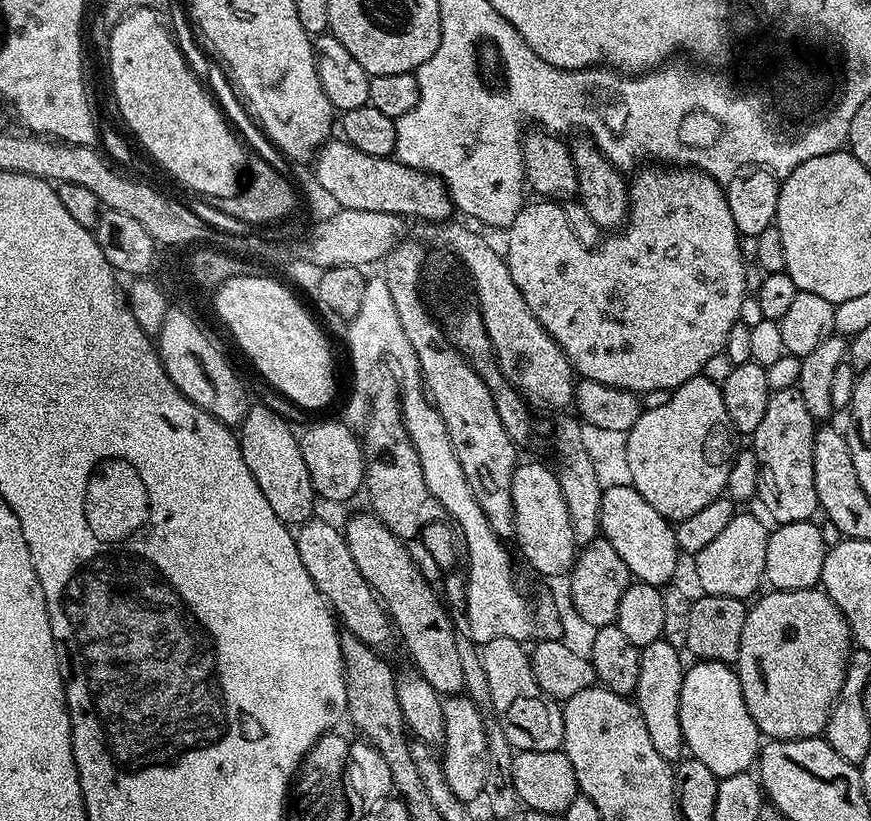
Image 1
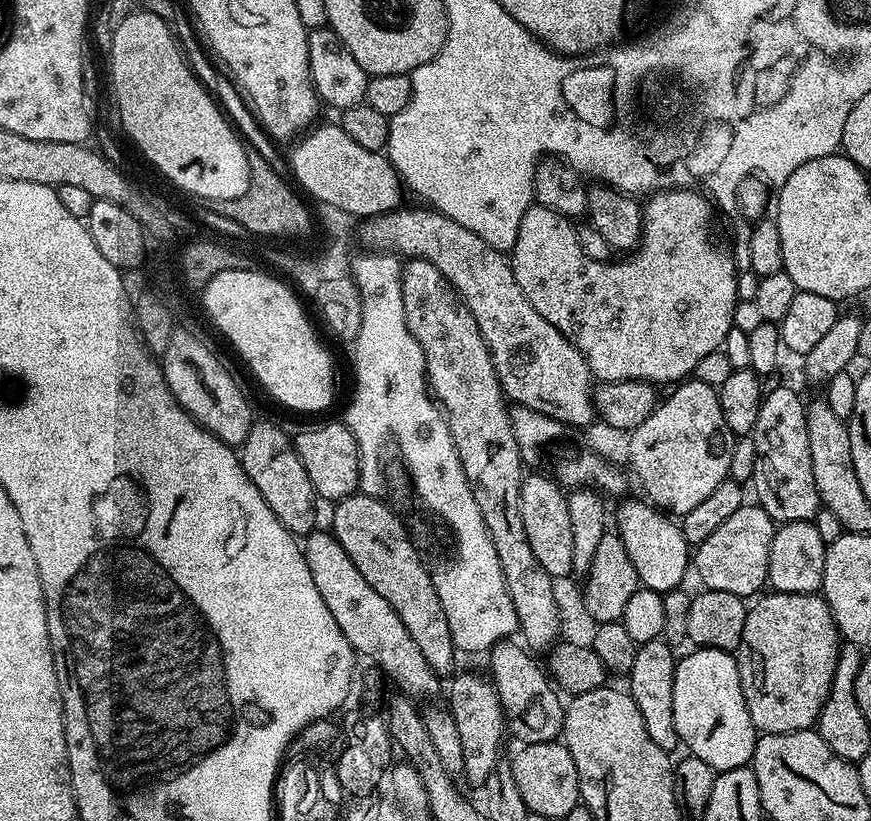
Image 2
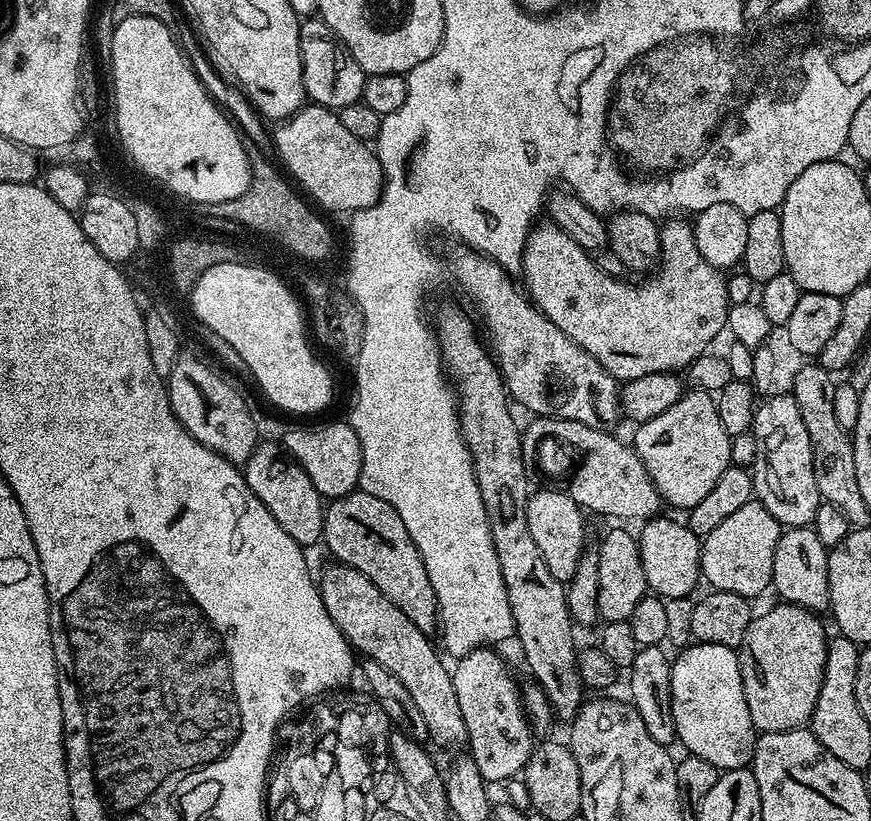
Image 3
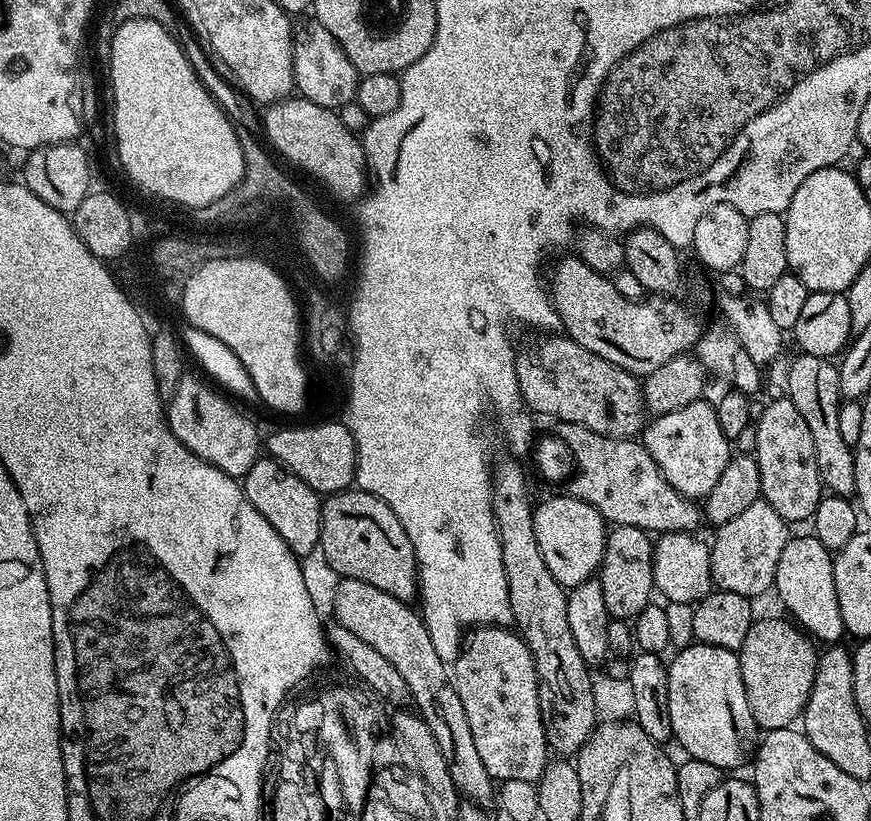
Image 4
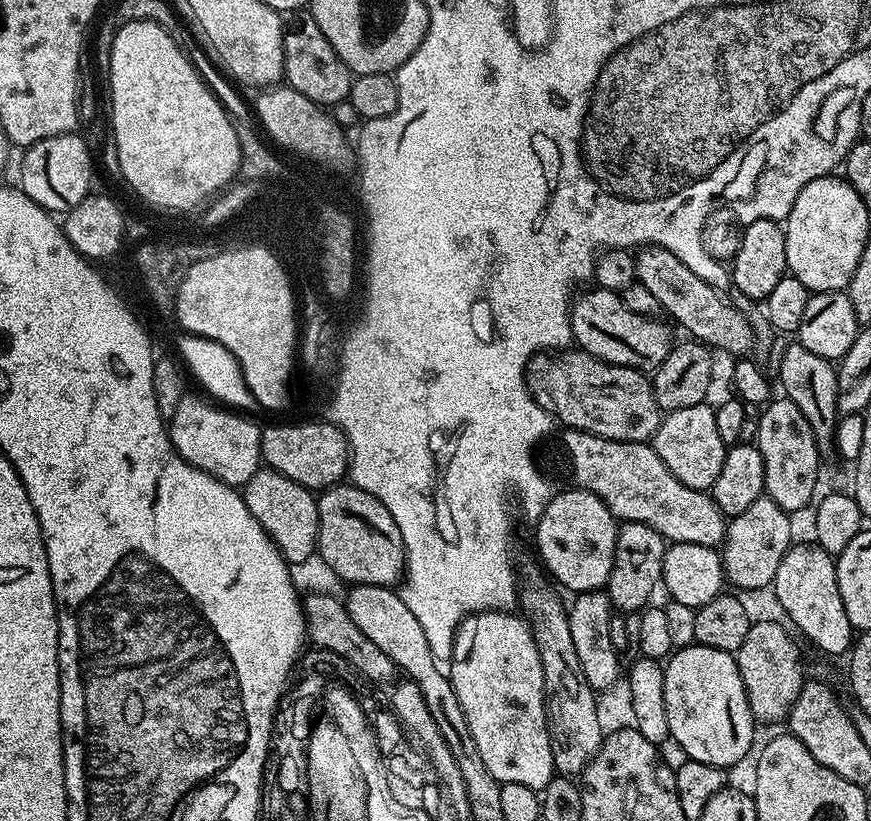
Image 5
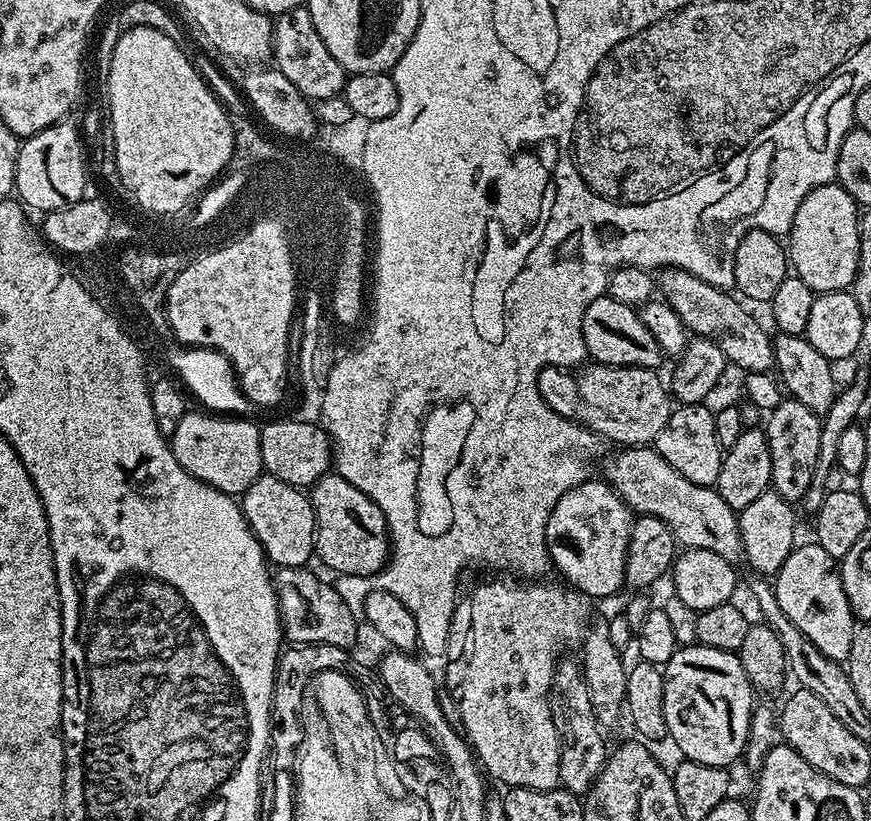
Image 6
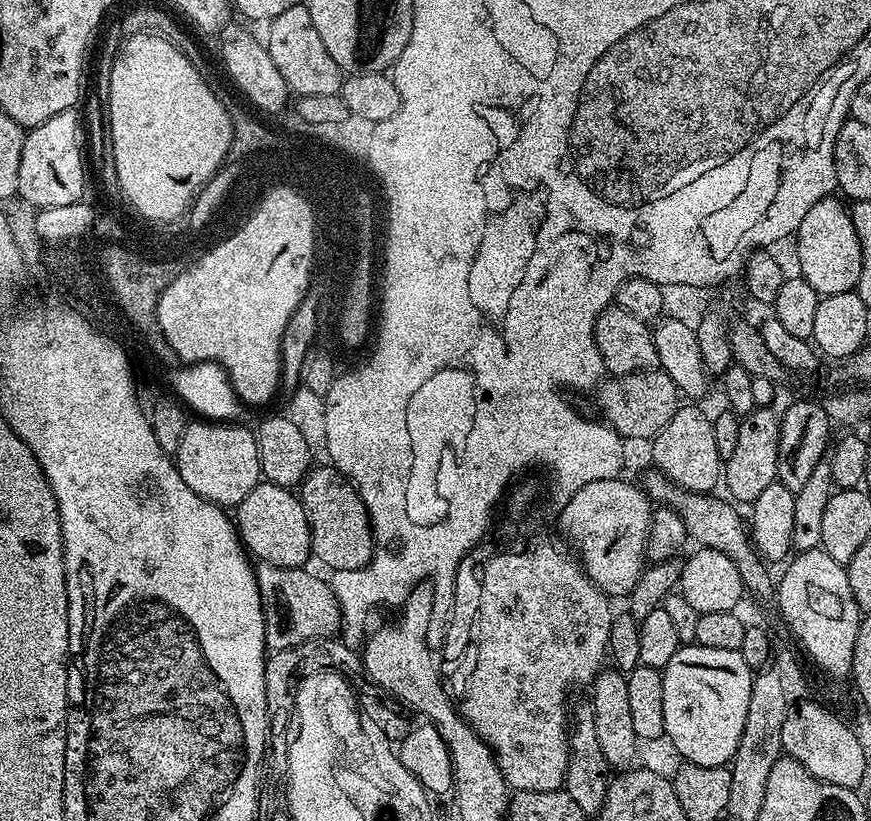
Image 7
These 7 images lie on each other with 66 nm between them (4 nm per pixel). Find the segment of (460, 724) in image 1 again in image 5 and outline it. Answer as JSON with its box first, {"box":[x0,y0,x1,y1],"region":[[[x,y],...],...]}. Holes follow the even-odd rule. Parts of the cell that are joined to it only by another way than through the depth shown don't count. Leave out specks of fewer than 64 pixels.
{"box":[446,610,554,790],"region":[[[512,610],[473,612],[460,624],[458,636],[460,641],[447,665],[446,675],[452,681],[454,694],[458,694],[458,706],[462,706],[462,714],[466,714],[470,738],[474,738],[474,746],[478,746],[478,758],[486,762],[486,770],[490,770],[490,774],[494,774],[501,785],[517,783],[543,790],[554,778],[554,769],[552,739],[544,709],[542,658],[534,642],[532,625],[523,615]]]}

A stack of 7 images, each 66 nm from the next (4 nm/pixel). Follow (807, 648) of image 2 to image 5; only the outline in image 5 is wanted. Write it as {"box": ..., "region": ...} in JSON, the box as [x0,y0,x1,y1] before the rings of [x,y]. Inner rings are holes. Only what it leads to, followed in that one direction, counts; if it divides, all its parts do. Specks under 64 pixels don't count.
{"box":[734,622,806,721],"region":[[[758,622],[752,625],[746,634],[746,642],[742,642],[742,646],[734,653],[748,695],[748,705],[757,721],[783,721],[806,682],[806,664],[804,668],[791,635],[793,633],[783,624]]]}

